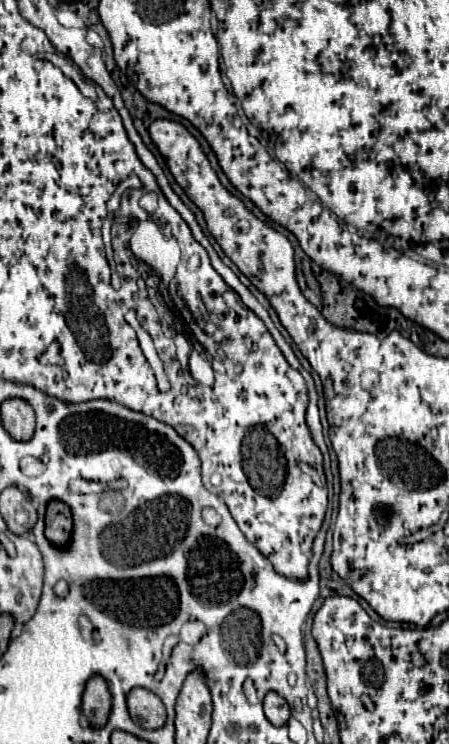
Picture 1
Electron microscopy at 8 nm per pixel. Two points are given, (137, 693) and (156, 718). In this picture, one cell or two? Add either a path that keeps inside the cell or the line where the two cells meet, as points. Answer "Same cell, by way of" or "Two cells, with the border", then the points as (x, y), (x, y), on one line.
Same cell, by way of (152, 713)

